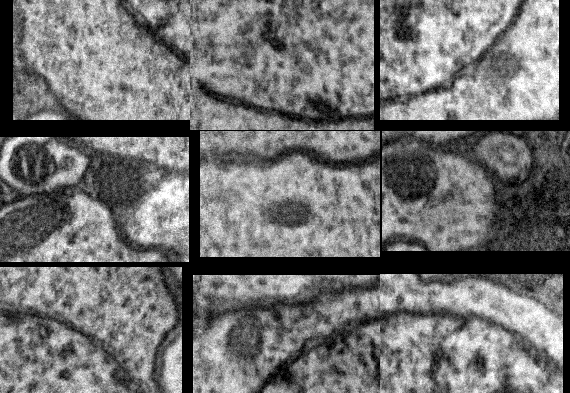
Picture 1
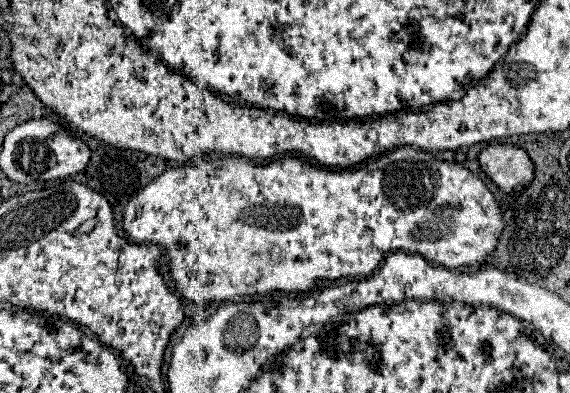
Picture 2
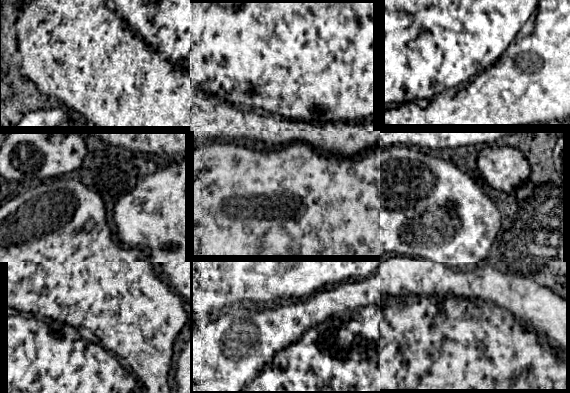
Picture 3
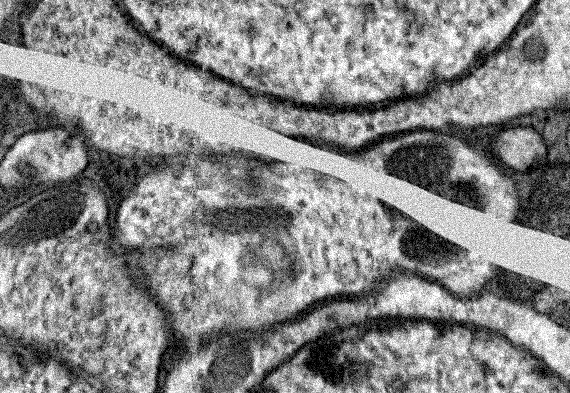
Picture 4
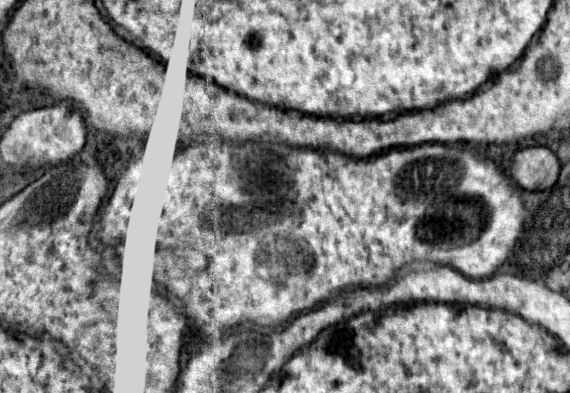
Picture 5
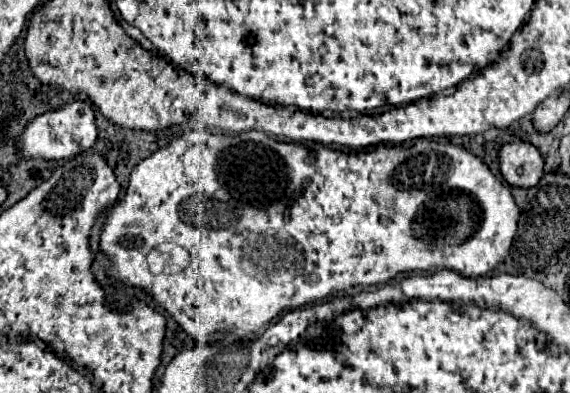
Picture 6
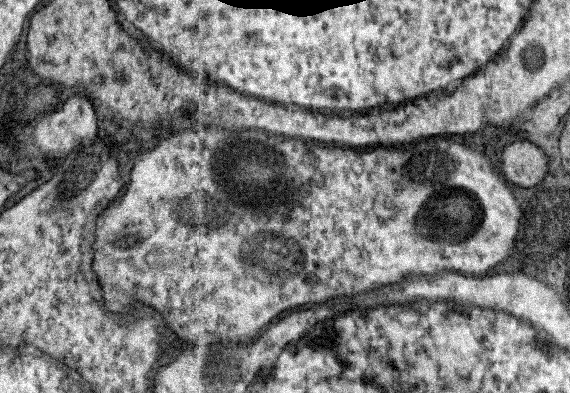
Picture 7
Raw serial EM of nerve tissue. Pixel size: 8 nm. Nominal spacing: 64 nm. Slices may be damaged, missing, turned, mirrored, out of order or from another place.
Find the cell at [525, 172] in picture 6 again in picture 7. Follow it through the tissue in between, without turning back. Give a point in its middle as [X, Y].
[526, 165]

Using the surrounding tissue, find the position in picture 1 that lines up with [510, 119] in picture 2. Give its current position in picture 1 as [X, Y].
[499, 107]

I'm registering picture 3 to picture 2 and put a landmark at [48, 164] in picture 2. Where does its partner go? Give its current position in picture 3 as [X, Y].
[43, 167]

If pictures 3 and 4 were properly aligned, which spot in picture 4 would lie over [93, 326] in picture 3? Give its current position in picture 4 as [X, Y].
[79, 347]

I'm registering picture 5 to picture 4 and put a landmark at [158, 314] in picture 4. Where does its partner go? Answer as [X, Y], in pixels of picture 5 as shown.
[178, 304]

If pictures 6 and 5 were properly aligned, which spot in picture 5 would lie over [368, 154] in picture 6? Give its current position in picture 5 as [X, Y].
[379, 157]

